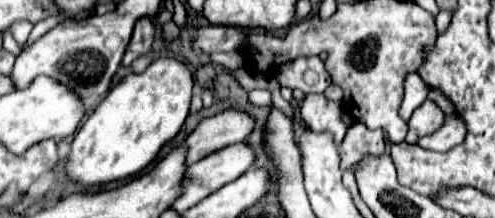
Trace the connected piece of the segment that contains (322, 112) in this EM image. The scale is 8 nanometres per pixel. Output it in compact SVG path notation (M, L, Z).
M308 94L302 100L300 114L302 114L304 124L310 130L316 130L316 132L328 130L334 134L336 142L342 142L342 138L346 136L348 128L344 126L342 118L340 118L342 106L338 102L328 100L324 94Z

